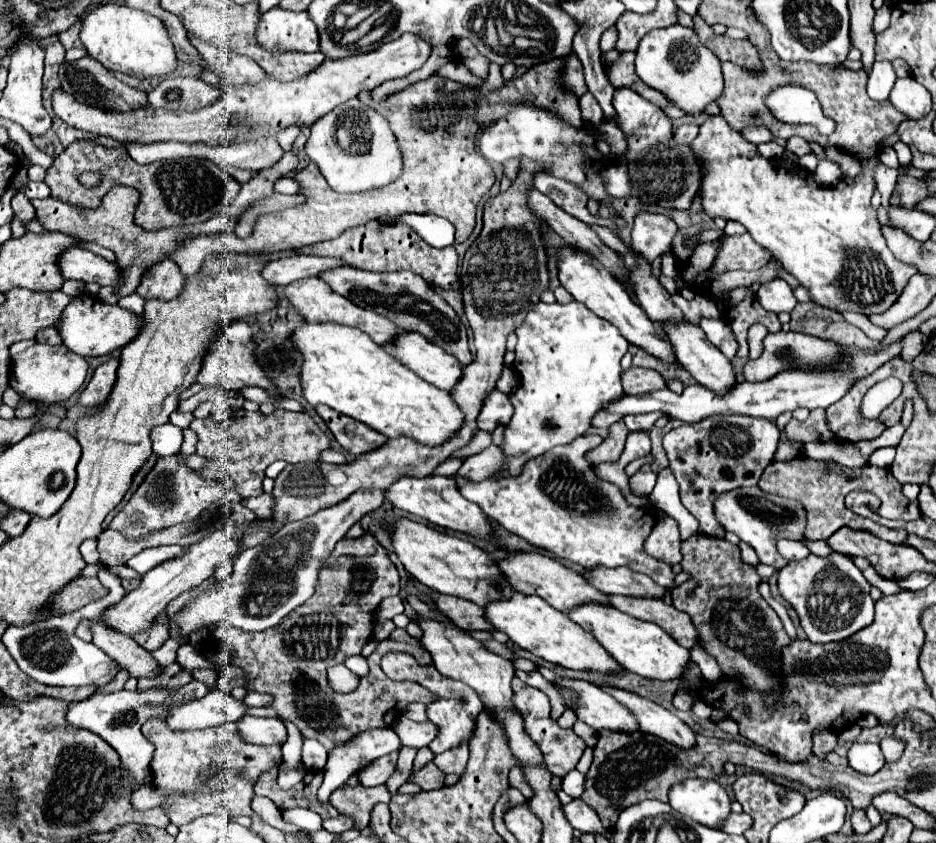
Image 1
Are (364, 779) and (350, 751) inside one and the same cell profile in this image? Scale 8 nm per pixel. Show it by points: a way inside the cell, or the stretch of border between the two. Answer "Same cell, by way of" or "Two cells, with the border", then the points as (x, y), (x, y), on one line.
Two cells, with the border (358, 773), (374, 763), (375, 760), (391, 755), (391, 752), (397, 752)

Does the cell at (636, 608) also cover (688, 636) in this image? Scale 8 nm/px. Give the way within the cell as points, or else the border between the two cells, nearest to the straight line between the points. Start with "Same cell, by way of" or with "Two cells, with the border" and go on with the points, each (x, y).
Same cell, by way of (667, 617)

